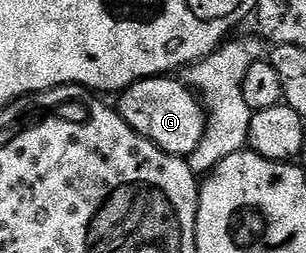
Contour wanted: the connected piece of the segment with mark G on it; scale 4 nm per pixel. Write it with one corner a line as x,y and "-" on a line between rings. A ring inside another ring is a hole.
154,77
141,79
120,92
115,109
147,141
151,141
161,151
169,155
188,157
203,141
206,129
206,111
202,100
192,87
177,77

